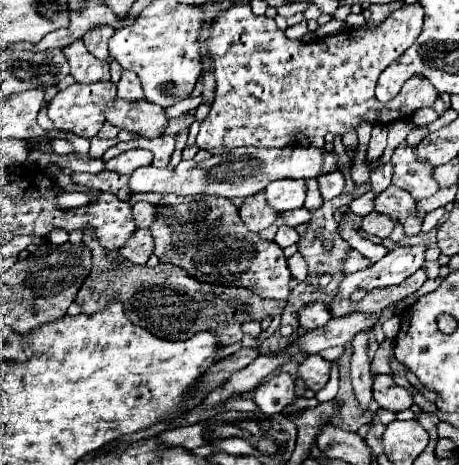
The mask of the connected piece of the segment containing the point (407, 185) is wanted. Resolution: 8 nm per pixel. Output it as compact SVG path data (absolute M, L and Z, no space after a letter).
M401 142L393 152L393 184L407 190L415 200L433 196L439 190L433 178L433 164L417 158L415 146Z

